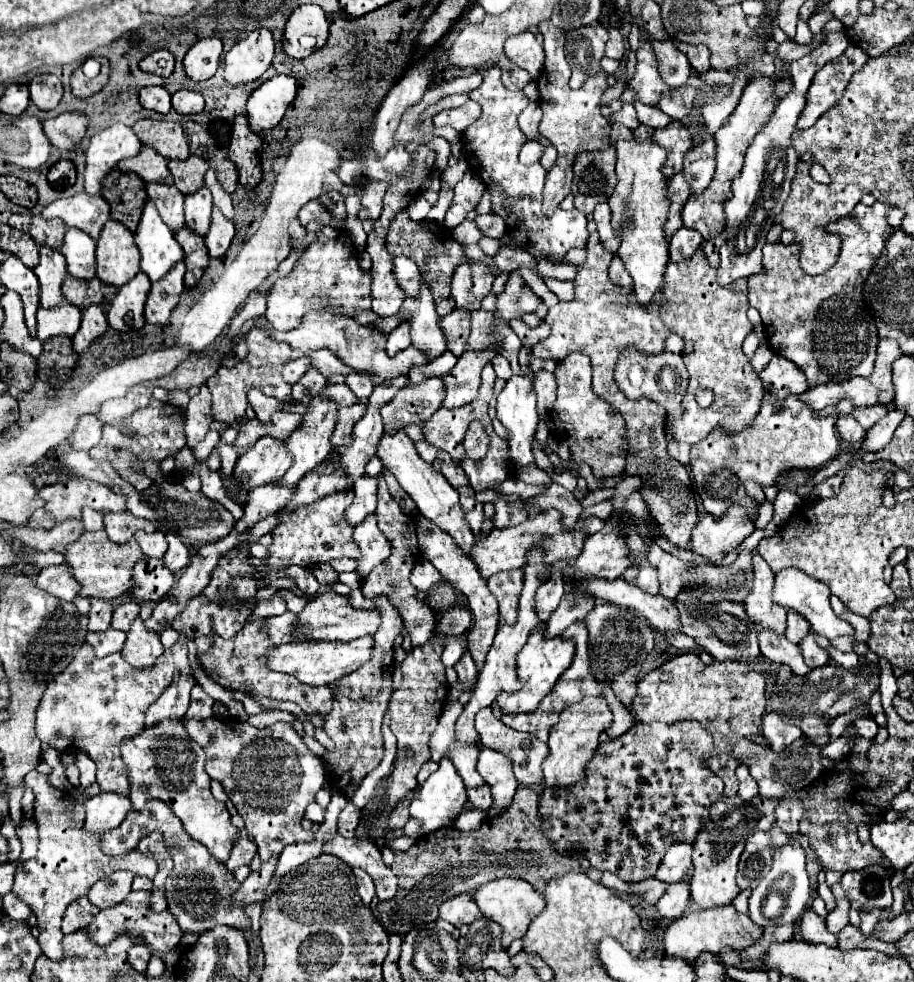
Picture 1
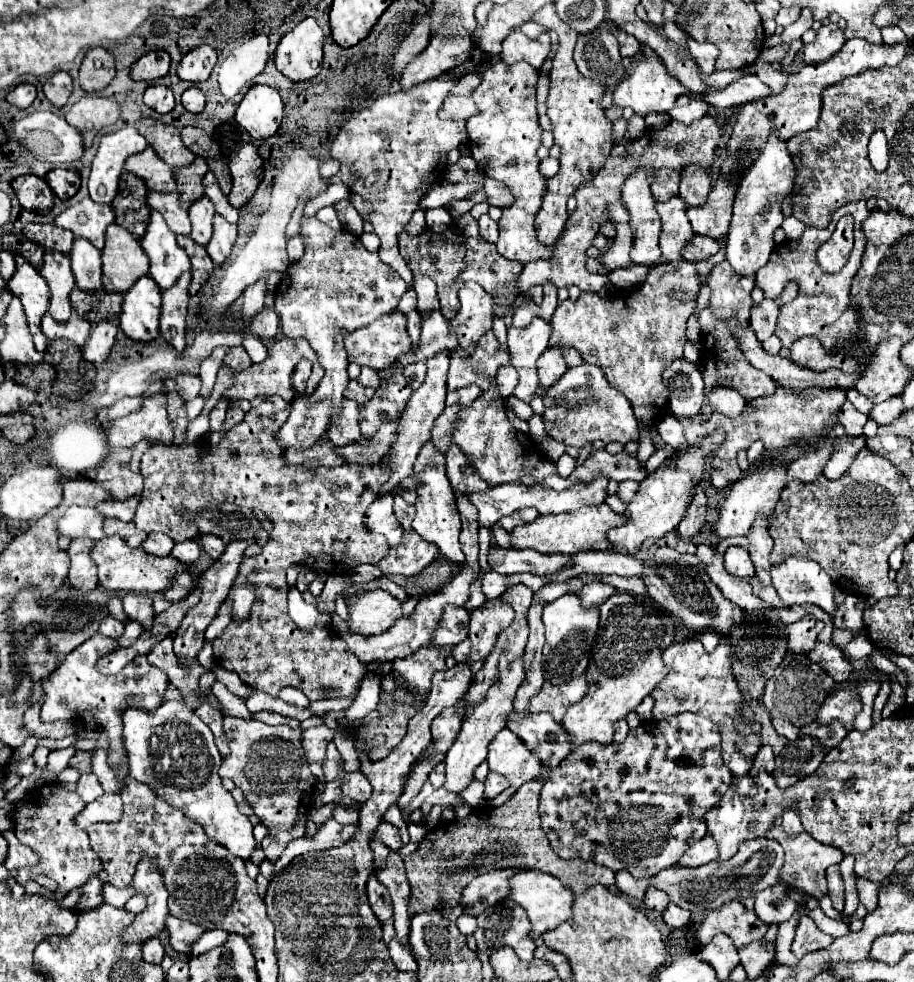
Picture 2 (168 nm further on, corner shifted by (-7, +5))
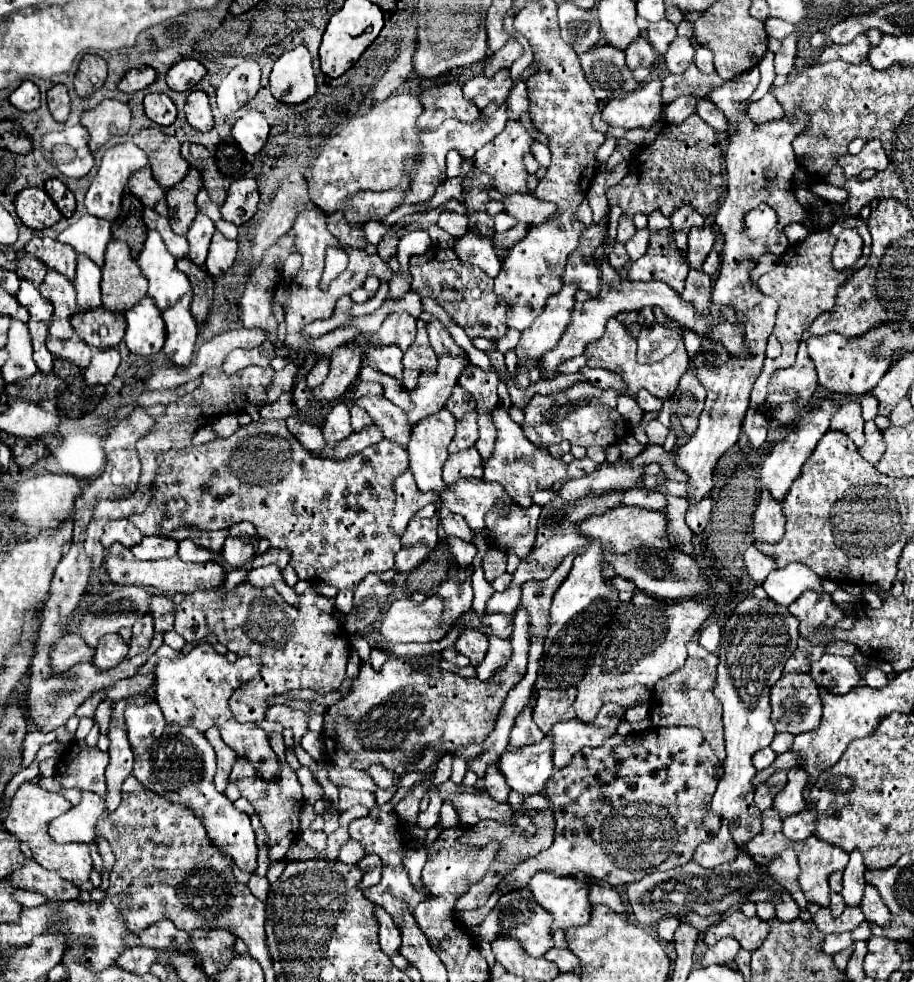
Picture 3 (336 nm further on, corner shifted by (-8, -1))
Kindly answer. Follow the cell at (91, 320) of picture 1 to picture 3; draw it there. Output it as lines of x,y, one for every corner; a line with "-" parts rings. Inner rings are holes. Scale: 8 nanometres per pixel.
94,348
92,360
84,370
84,378
90,386
108,384
116,374
118,364
120,364
120,354
116,348

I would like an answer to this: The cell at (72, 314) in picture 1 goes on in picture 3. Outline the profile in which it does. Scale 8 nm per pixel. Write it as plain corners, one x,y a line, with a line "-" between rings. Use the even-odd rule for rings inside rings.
48,336
48,338
46,338
46,346
48,346
48,350
50,350
56,358
72,360
72,362
78,364
80,368
86,368
86,366
88,366
90,346
84,344
84,340
80,340
78,336
70,338
70,340
58,340
58,338

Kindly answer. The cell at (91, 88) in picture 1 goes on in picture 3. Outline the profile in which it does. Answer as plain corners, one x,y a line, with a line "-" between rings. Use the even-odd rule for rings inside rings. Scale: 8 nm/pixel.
86,54
80,62
80,68
74,78
74,88
76,88
78,96
88,98
90,94
94,94
104,84
106,74
108,74
106,60
100,56
94,56
94,54

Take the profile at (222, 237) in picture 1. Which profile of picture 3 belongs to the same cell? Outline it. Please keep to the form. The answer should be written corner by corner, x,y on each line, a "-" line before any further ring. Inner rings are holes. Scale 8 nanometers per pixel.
214,232
210,252
208,252
208,258
206,258
206,264
204,264
208,274
212,274
214,278
222,276
234,264
236,248
238,248
236,240
226,240
220,232

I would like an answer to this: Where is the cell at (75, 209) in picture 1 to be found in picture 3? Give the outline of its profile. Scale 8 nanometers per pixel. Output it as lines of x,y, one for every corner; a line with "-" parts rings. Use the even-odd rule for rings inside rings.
84,214
76,224
58,234
60,242
70,244
80,254
86,254
98,266
104,264
104,250
110,238
110,222
92,214

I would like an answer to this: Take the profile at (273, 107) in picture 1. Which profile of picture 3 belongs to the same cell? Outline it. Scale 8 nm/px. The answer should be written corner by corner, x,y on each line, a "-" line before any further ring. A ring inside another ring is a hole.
248,110
232,126
232,136
246,154
256,154
264,148
270,134
270,124
266,116
258,110

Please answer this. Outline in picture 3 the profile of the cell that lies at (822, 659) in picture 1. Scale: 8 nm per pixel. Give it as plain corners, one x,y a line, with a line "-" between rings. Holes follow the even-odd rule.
824,654
812,664
810,676
832,694
848,694
860,682
860,672
850,658

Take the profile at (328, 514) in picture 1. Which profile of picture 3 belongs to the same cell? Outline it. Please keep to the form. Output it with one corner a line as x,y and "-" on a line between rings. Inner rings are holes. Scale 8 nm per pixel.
260,418
240,426
228,438
162,452
156,462
158,472
152,482
154,494
150,502
142,514
128,518
144,536
166,538
184,526
206,532
224,530
236,524
236,520
248,520
272,548
290,550
290,566
298,578
320,580
338,590
354,590
364,576
390,570
400,550
400,538
388,532
388,512
392,512
392,484
408,470
408,450
392,440
382,440
344,462
318,460
316,456
308,456
308,450
290,434
286,420

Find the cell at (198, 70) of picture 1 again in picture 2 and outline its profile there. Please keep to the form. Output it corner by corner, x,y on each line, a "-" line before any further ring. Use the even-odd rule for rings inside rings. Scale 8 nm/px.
197,46
181,58
175,74
187,82
201,82
209,78
215,62
217,62
217,52
211,46

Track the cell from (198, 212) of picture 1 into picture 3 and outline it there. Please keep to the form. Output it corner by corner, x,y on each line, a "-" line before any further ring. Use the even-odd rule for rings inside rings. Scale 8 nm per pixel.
202,212
194,218
190,230
186,232
186,238
190,242
190,260
198,266
204,264
206,256
208,256
208,248
210,248
210,240
212,240
212,234
214,234
214,224
208,216
204,216

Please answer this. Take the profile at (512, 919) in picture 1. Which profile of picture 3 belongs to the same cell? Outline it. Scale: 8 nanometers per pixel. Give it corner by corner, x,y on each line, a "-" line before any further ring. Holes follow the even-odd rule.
538,872
530,878
528,884
532,898
544,910
554,916
554,930
568,930
572,926
588,924
590,920
590,902
588,902
588,882
566,878
566,876
548,876
548,872

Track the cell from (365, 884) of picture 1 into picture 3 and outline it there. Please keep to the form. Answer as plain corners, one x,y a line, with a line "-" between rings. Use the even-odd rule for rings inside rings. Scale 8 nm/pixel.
376,906
376,920
380,924
380,946
388,956
396,954
400,948
400,930
396,928
392,916
384,908

